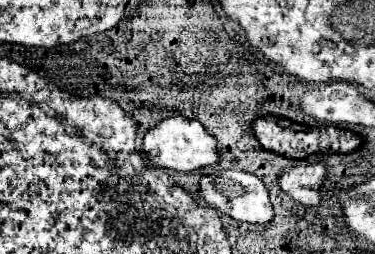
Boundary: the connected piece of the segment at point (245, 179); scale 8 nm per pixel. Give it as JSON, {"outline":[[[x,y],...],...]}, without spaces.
{"outline":[[[215,169],[211,175],[205,175],[199,183],[199,195],[205,199],[207,205],[215,207],[219,213],[235,219],[235,221],[247,221],[247,223],[269,223],[273,221],[273,205],[269,201],[267,187],[261,179],[257,179],[251,173],[245,171],[233,171],[233,169]]]}

